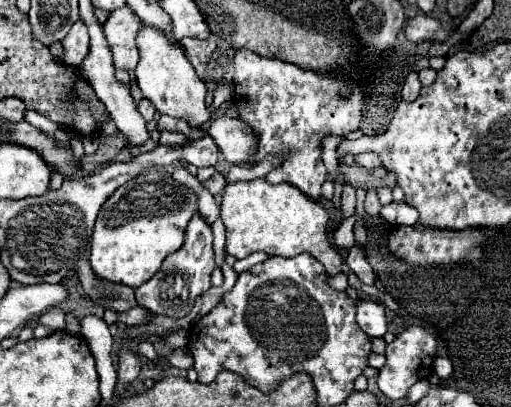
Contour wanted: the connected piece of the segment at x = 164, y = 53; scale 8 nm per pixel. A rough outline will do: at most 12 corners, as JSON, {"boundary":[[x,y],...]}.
{"boundary":[[150,26],[138,32],[136,82],[158,112],[200,128],[224,102],[184,52]]}

